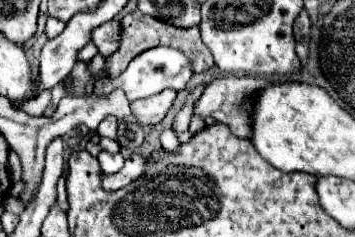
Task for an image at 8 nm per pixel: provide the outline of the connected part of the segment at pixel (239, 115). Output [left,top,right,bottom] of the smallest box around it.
[193,76,267,138]

